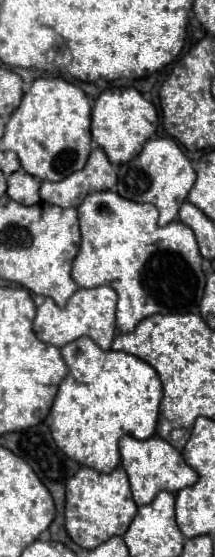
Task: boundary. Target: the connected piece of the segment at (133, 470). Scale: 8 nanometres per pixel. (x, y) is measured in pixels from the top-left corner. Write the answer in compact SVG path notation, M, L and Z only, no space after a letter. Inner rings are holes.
M122 436L118 446L120 446L120 456L122 456L122 468L126 470L126 474L130 478L132 496L138 506L150 504L154 500L154 496L162 490L174 494L174 492L198 482L198 474L184 462L182 454L158 436L152 436L148 440L136 440L132 436Z

